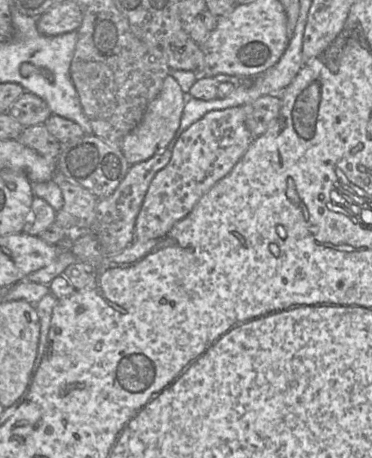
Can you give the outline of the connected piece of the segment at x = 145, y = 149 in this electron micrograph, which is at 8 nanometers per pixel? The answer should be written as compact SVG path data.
M167 75L161 91L147 106L140 124L123 140L121 152L130 165L146 161L165 150L179 128L186 100L187 95L178 82L171 75Z

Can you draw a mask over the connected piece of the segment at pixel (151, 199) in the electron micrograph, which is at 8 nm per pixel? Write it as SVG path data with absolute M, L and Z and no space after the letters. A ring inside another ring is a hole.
M245 106L210 111L188 127L174 145L169 163L150 183L136 219L134 241L156 239L170 231L203 195L231 172L253 141L246 126Z

